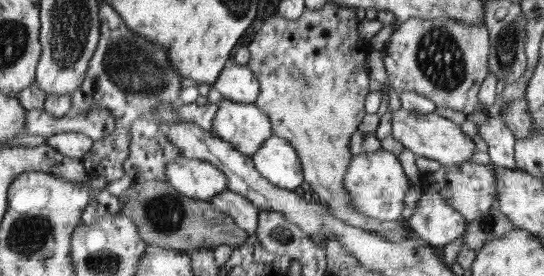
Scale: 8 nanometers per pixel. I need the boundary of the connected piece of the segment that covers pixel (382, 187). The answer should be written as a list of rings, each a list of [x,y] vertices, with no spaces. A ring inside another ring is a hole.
[[[382,148],[353,156],[342,182],[348,193],[351,208],[355,208],[359,214],[379,221],[401,219],[405,208],[403,199],[410,187],[399,158],[393,153]]]

